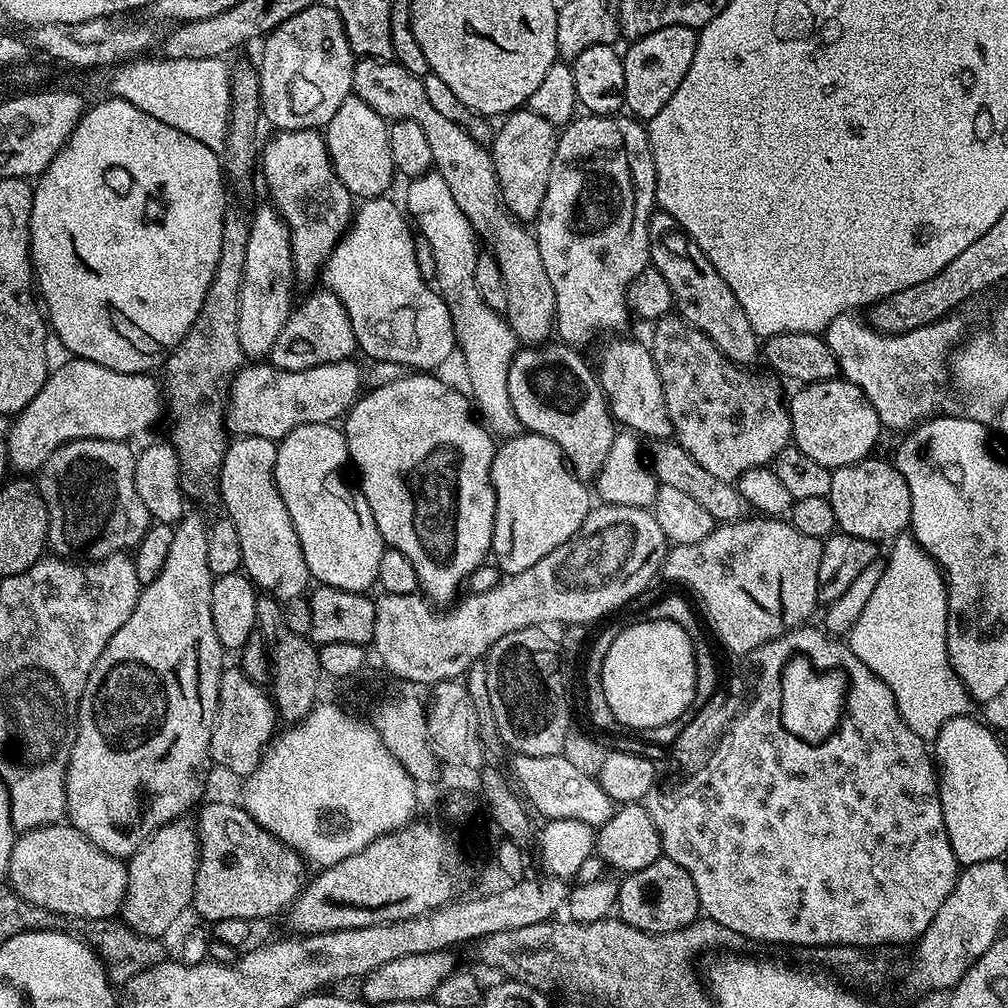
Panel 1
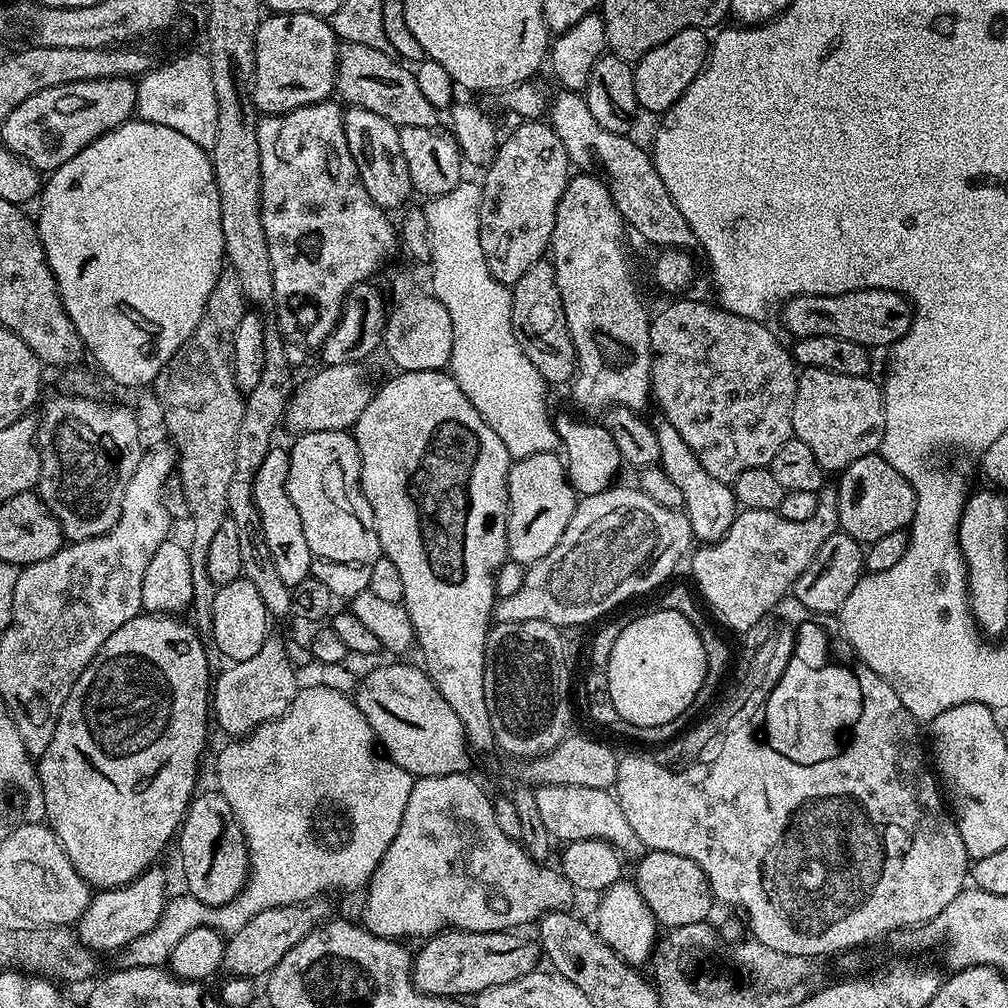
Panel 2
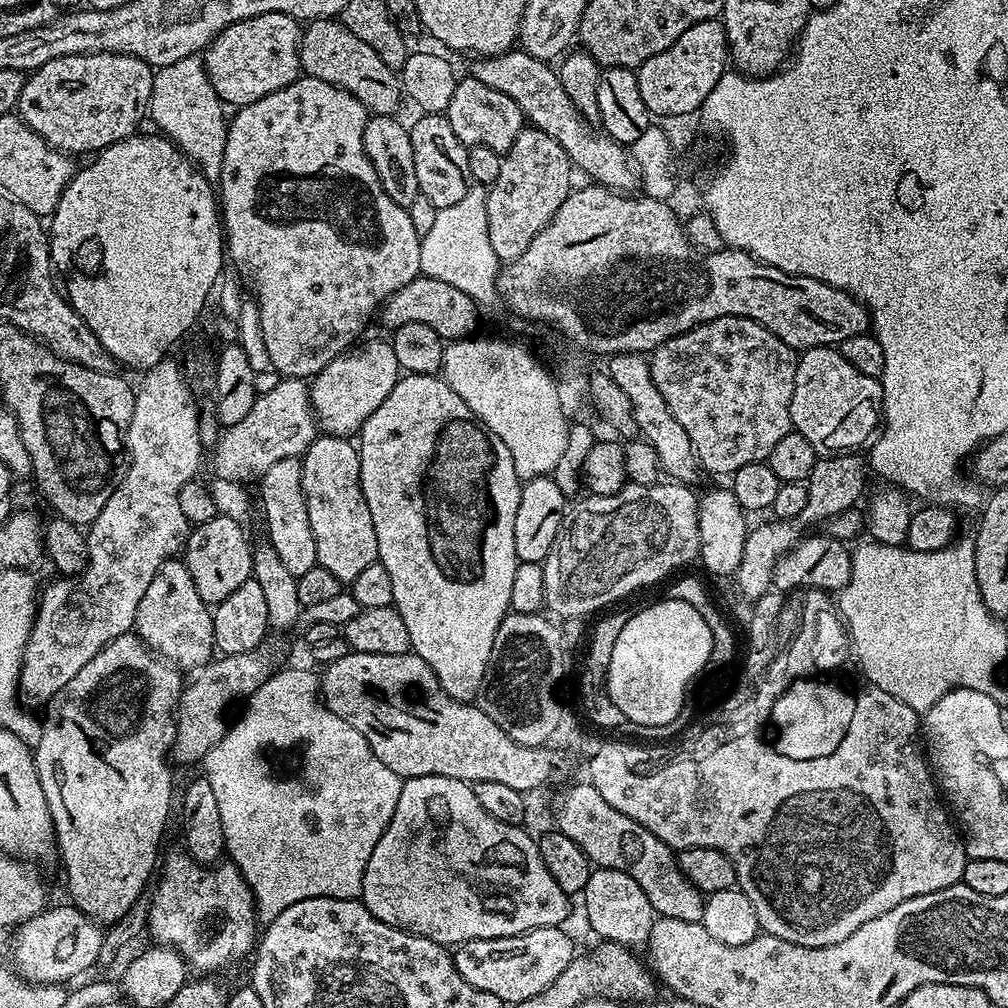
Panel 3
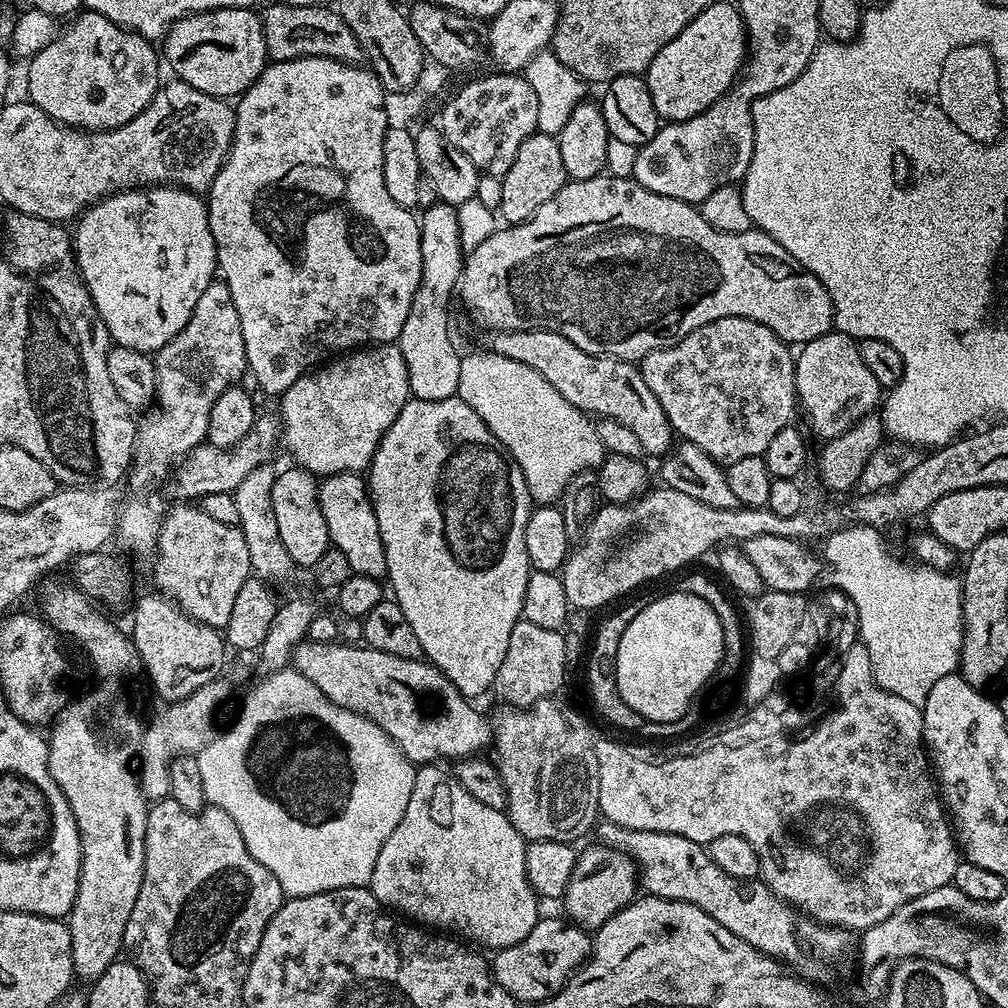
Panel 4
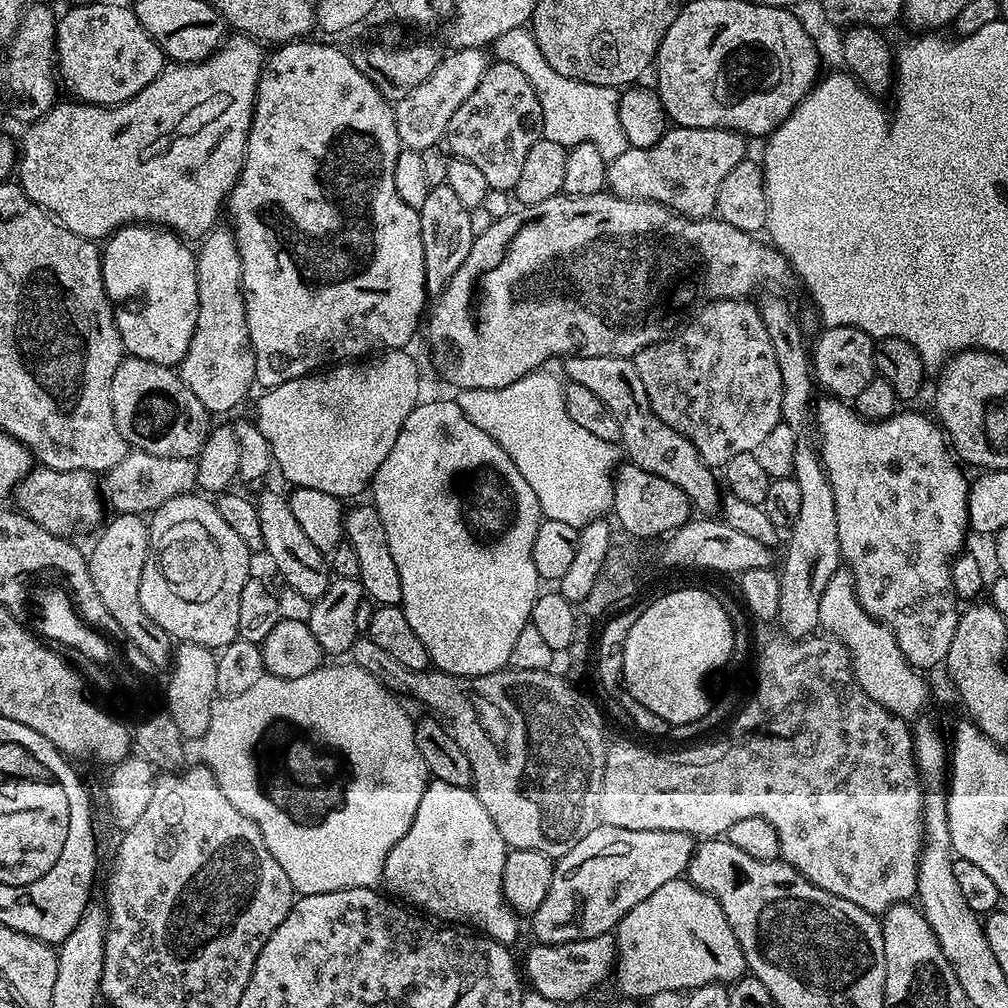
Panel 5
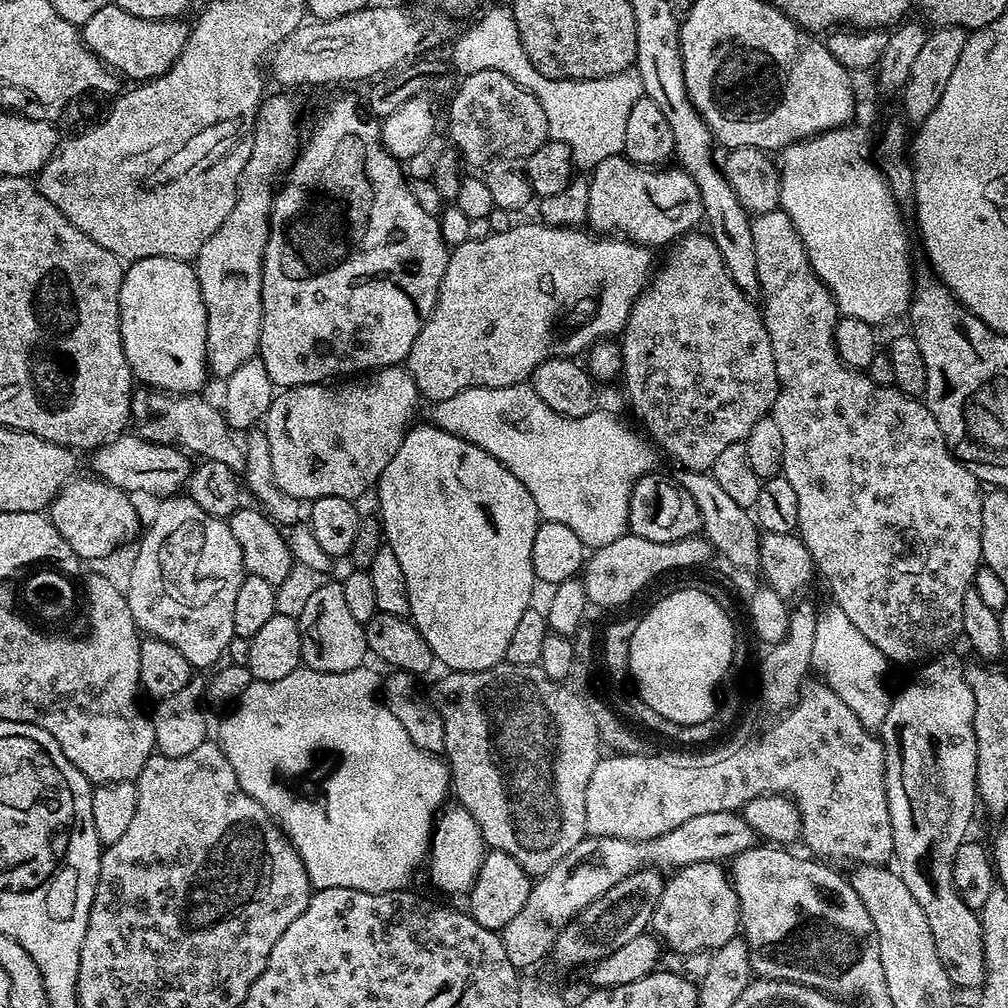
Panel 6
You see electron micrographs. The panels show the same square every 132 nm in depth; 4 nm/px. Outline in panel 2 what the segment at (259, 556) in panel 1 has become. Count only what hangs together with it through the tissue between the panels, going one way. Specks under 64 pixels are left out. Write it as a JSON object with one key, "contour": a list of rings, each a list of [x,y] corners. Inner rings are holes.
{"contour":[[[274,446],[268,451],[266,458],[262,458],[262,466],[258,466],[258,470],[254,474],[252,501],[254,506],[258,506],[262,534],[266,538],[266,546],[270,546],[270,558],[274,558],[274,567],[278,569],[278,575],[282,577],[282,582],[291,586],[309,579],[312,570],[312,555],[310,554],[310,545],[306,543],[306,534],[302,531],[302,518],[298,518],[298,509],[294,506],[294,502],[290,502],[290,494],[286,490],[286,478],[290,474],[288,453],[287,447]]]}

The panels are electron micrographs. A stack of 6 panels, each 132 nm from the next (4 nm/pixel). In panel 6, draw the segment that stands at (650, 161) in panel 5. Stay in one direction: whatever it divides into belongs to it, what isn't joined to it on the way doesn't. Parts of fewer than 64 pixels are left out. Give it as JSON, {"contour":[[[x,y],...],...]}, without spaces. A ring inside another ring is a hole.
{"contour":[[[621,154],[591,169],[587,227],[597,234],[619,234],[634,244],[668,246],[693,231],[704,219],[702,194],[679,166],[645,166]]]}

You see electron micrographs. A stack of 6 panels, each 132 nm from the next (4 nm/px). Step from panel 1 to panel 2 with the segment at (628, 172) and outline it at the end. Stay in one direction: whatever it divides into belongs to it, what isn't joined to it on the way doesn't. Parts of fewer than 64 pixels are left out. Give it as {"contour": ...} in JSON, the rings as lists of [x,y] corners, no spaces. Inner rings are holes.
{"contour":[[[596,174],[573,175],[556,211],[550,259],[552,269],[556,272],[556,285],[562,298],[568,333],[574,342],[576,375],[571,388],[576,395],[577,406],[584,412],[594,411],[596,404],[603,400],[636,406],[640,400],[640,391],[646,388],[645,374],[652,371],[652,347],[648,333],[650,312],[644,309],[644,300],[632,277],[632,264],[624,249],[624,232],[626,233],[624,219],[614,206],[614,198],[607,183]]]}

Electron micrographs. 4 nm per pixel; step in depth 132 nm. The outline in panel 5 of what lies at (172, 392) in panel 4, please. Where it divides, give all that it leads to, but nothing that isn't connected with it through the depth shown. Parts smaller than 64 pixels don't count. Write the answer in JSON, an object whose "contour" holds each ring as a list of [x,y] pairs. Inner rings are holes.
{"contour":[[[217,226],[199,244],[196,252],[198,318],[178,371],[186,386],[194,390],[198,402],[206,406],[208,413],[216,414],[238,407],[244,395],[254,388],[256,359],[246,324],[242,258],[238,254],[236,235],[231,227]]]}

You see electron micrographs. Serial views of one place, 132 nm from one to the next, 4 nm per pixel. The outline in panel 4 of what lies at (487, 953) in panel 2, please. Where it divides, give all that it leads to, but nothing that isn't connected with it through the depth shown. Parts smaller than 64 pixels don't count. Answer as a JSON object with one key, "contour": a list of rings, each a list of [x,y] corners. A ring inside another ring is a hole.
{"contour":[[[545,915],[522,942],[499,949],[493,956],[496,957],[490,960],[492,977],[521,1005],[534,1006],[559,992],[573,972],[589,959],[590,936],[579,924]]]}

